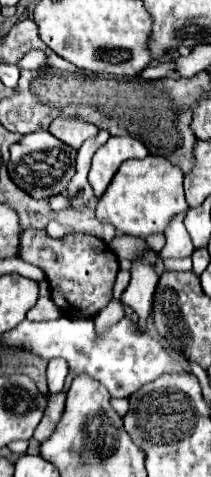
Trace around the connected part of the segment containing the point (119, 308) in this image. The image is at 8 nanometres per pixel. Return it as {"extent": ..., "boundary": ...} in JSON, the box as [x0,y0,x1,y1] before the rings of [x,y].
{"extent":[95,300,125,328],"boundary":[[[111,300],[97,316],[95,316],[95,324],[97,328],[105,328],[107,324],[115,324],[115,320],[123,318],[125,316],[125,306],[121,300]]]}

